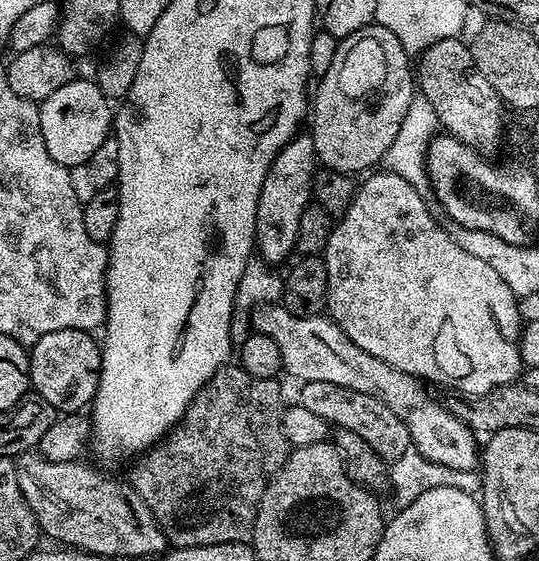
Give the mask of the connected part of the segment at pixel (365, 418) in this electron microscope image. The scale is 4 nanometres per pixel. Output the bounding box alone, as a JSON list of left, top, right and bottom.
[298,382,412,464]

